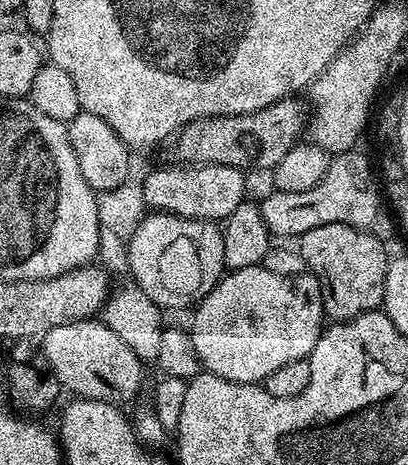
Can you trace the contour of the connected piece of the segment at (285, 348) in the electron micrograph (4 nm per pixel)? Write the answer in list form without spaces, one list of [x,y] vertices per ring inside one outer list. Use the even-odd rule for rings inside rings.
[[[264,264],[226,272],[216,287],[197,302],[192,313],[193,342],[204,372],[244,385],[263,383],[271,371],[286,363],[306,360],[322,335],[321,321],[326,320],[325,306],[321,303],[321,285],[312,272],[306,271],[297,277],[275,275],[275,271],[267,271]]]

